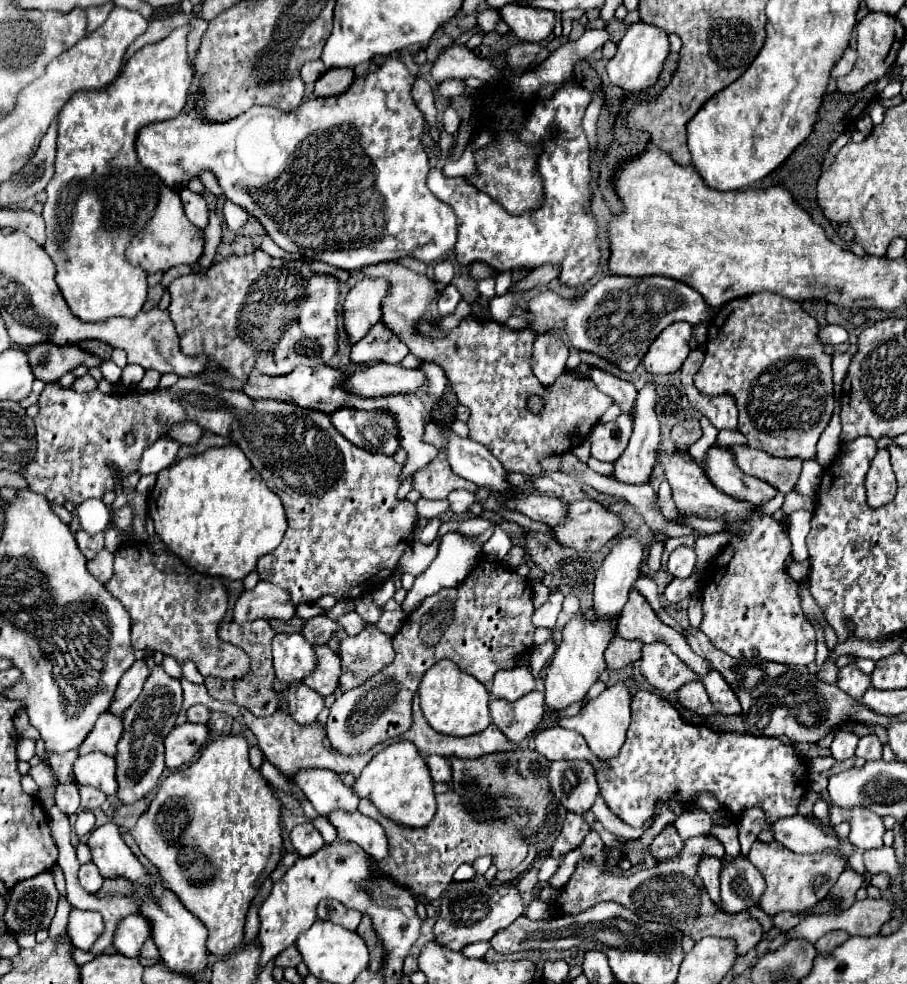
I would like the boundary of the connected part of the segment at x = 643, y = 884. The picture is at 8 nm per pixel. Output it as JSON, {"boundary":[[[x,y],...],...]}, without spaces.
{"boundary":[[[695,836],[685,840],[683,856],[679,860],[671,860],[667,864],[657,864],[653,868],[643,868],[631,876],[611,876],[591,864],[591,860],[579,860],[573,876],[561,888],[555,910],[565,914],[579,914],[599,902],[617,902],[627,910],[635,912],[643,920],[649,922],[663,922],[673,928],[679,928],[685,936],[693,940],[701,940],[705,936],[719,936],[719,938],[735,938],[737,940],[737,954],[747,954],[751,948],[759,944],[763,938],[761,924],[749,916],[749,912],[739,912],[735,916],[725,914],[717,908],[715,902],[707,896],[703,882],[695,876],[695,860],[703,856],[703,852],[725,858],[725,848],[715,836]]]}

